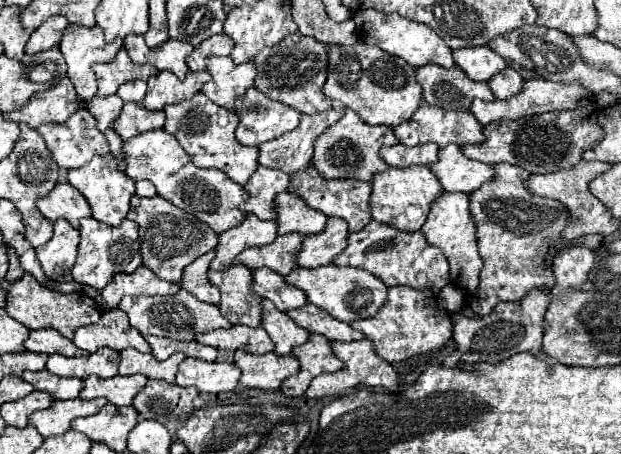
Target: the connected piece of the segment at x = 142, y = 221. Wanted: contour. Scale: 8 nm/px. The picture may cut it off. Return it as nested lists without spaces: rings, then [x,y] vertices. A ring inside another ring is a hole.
[[[134,195],[128,217],[140,225],[140,253],[144,265],[158,277],[172,283],[182,283],[182,269],[218,245],[218,235],[206,223],[194,219],[190,213],[178,209],[162,197],[142,199]]]

